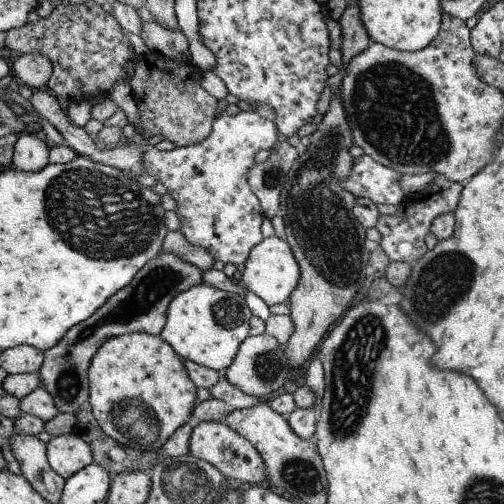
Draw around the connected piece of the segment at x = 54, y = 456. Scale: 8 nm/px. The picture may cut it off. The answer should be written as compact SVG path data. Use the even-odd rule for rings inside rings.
M73 432L49 438L46 459L51 470L65 480L92 463L89 446Z

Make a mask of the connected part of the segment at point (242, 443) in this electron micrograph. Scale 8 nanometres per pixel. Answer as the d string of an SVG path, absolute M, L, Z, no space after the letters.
M201 421L194 423L187 446L189 455L212 464L217 470L227 478L235 478L239 482L247 482L250 485L267 482L265 476L265 466L259 453L241 435L231 430L225 423L215 421Z

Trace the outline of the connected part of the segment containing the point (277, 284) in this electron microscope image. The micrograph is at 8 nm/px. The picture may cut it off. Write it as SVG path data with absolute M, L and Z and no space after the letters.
M275 235L262 239L249 251L244 269L237 275L241 286L259 296L267 305L281 304L289 298L299 278L299 267L289 245Z

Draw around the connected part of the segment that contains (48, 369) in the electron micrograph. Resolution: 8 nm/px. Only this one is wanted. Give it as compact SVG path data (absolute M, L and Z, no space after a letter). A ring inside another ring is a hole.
M167 252L157 254L148 260L129 281L112 294L89 315L89 318L71 326L55 346L42 351L43 360L37 372L40 386L51 395L51 402L58 413L76 414L88 404L87 368L89 360L101 342L108 338L131 332L159 336L165 322L166 308L173 297L189 287L201 283L202 270L179 260L178 256Z

